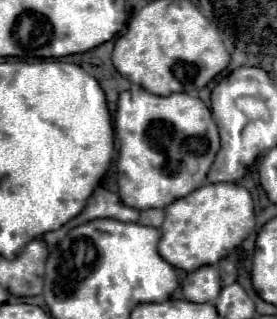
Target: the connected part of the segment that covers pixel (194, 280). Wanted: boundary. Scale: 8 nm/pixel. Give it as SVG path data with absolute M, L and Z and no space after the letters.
M202 266L182 282L184 298L190 302L214 302L222 290L220 272L216 266Z

